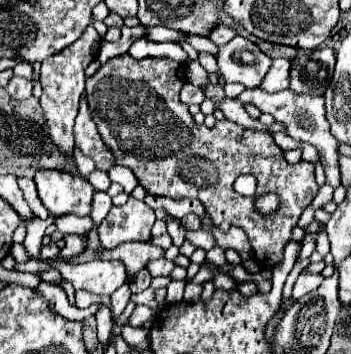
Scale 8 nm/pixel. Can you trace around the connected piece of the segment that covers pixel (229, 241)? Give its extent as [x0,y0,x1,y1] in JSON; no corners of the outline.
[211,224,253,260]

